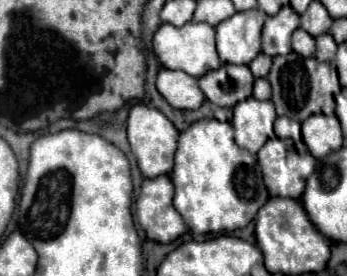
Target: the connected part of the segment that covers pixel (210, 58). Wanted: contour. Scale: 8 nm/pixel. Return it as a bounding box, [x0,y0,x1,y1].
[153,22,221,78]

